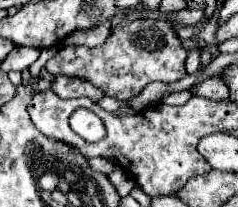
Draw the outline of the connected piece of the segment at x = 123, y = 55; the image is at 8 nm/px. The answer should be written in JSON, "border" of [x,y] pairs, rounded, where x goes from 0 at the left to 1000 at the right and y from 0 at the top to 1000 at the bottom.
{"border":[[[567,87],[567,97],[542,97],[542,116],[500,116],[424,222],[256,232],[189,309],[189,329],[223,367],[282,357],[282,367],[357,377],[391,415],[433,435],[450,464],[475,464],[492,483],[534,483],[550,464],[576,464],[601,435],[601,415],[618,415],[626,396],[651,396],[651,386],[744,396],[769,367],[786,367],[777,290],[786,290],[786,242],[769,232],[769,203],[727,155],[710,97]]]}

